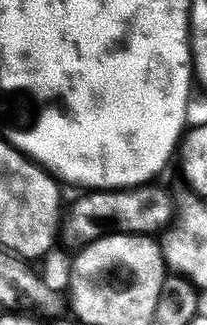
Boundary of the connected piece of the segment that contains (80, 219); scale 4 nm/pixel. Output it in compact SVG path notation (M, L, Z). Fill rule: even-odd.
M159 184L135 186L132 190L95 190L83 193L74 203L69 203L60 227L64 243L81 248L119 234L157 235L165 231L174 219L175 199ZM158 230L158 231L157 231Z

